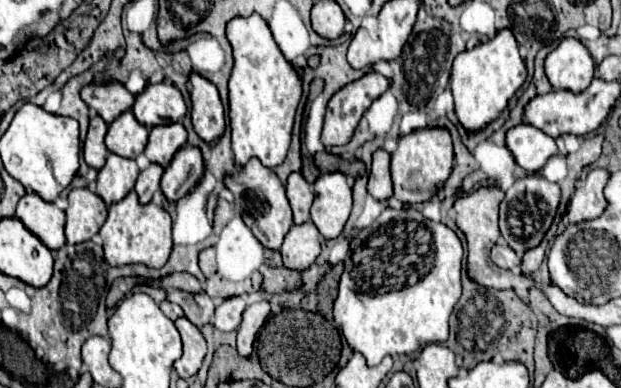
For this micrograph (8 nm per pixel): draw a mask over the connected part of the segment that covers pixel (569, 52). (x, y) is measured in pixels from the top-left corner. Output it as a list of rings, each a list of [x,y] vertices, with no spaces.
[[[565,37],[559,47],[547,55],[545,75],[555,89],[581,93],[595,77],[595,61],[581,41]]]

